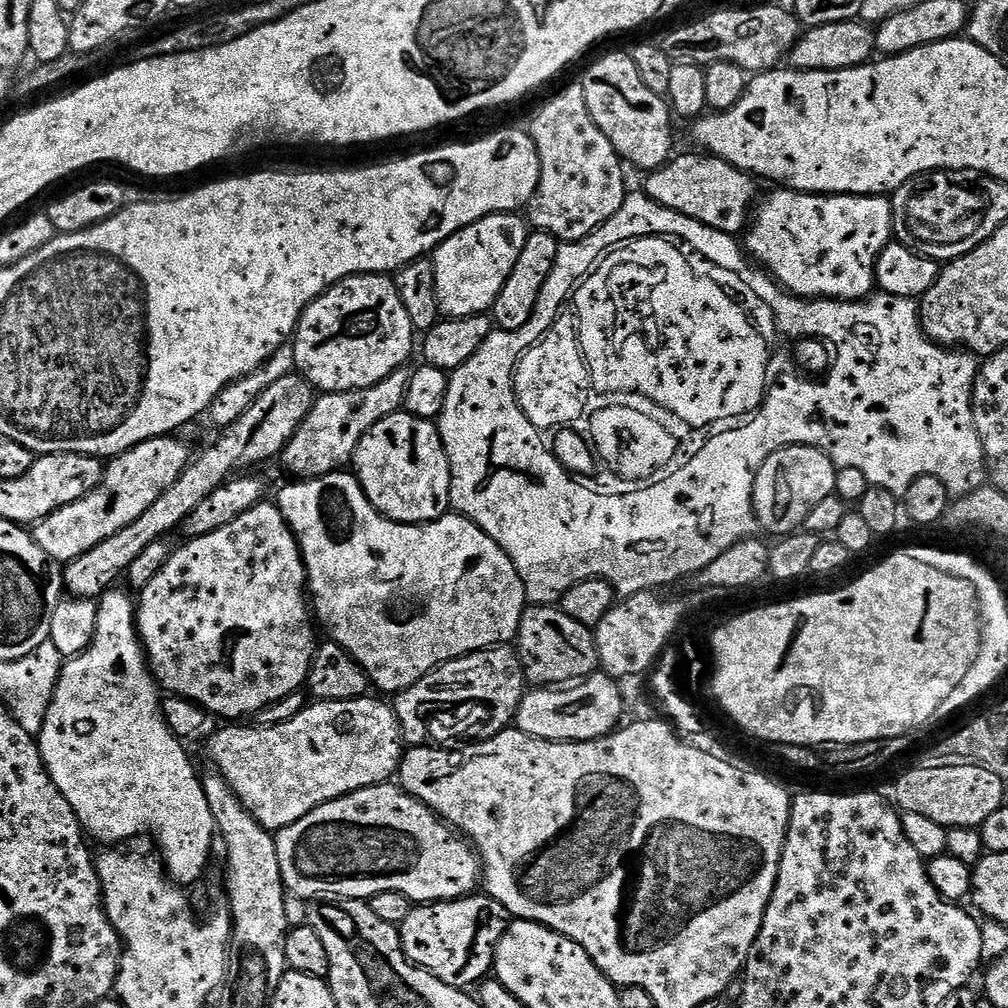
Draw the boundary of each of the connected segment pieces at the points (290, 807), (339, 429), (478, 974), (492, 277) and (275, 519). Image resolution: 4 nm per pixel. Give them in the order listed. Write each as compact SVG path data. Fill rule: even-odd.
M367 695L346 702L312 702L294 718L281 724L252 728L224 726L207 741L206 748L216 763L213 765L224 775L226 782L230 782L242 806L246 806L263 828L275 834L298 822L318 806L375 784L389 783L399 773L400 758L406 751L406 745L400 734L395 707L372 699L371 695Z
M405 366L373 388L317 395L310 414L306 414L302 426L298 426L298 430L284 447L282 461L284 460L285 470L293 472L296 475L293 477L309 481L351 465L362 434L366 434L366 430L370 430L370 426L374 426L382 418L403 409L412 373L413 369Z
M473 894L461 900L417 904L406 922L398 925L398 931L402 950L413 964L425 968L434 978L446 982L446 986L468 990L471 984L479 985L493 971L496 947L509 923L508 912L494 897Z
M497 214L442 241L432 260L441 313L451 318L478 316L491 310L498 294L502 294L502 286L506 286L506 278L510 278L510 270L514 270L514 262L518 262L518 254L522 254L522 246L526 246L529 231L529 225L519 215Z
M275 503L256 504L250 510L246 510L246 514L234 518L230 526L222 526L222 530L214 530L214 534L206 534L197 540L184 542L181 548L177 547L173 551L166 566L162 566L162 570L158 570L158 574L154 574L154 578L150 578L148 585L138 592L136 629L140 631L140 640L144 643L148 667L152 669L157 684L165 693L201 704L204 709L224 722L240 722L243 721L240 720L243 716L255 717L257 712L268 707L269 704L301 691L305 687L308 671L312 660L316 657L318 647L317 629L314 627L313 613L310 611L308 591L308 570L304 566L304 555L300 553L300 544L296 541L296 535L286 522L282 510L277 508Z

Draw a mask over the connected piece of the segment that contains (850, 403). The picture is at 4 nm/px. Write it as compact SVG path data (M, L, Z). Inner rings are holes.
M643 190L629 191L625 195L622 206L618 206L614 215L605 224L593 230L586 239L561 243L558 258L554 262L554 270L550 274L550 278L546 278L546 286L542 290L536 313L530 318L530 322L526 322L526 326L522 326L522 330L517 332L494 330L486 338L486 342L482 342L482 346L478 346L474 358L470 358L462 366L458 366L455 372L449 375L446 402L438 417L438 427L446 450L446 458L450 462L451 507L467 520L473 520L487 536L494 538L494 542L498 542L498 546L502 546L502 550L514 562L514 566L522 578L524 595L529 605L555 605L562 600L571 587L584 580L606 580L615 589L615 595L620 598L627 598L639 592L660 590L663 589L660 588L663 584L684 580L687 576L694 575L695 572L696 575L703 573L704 569L710 566L710 562L714 562L722 554L726 554L726 550L757 535L758 525L752 499L758 470L764 465L770 454L795 444L808 444L812 448L825 450L836 448L834 463L837 468L854 466L857 470L867 472L871 487L885 488L899 497L903 497L904 492L910 490L912 483L923 476L938 478L938 482L942 482L942 486L946 486L948 495L952 498L959 498L985 487L984 447L982 438L978 438L972 409L972 388L976 385L977 371L978 360L973 353L946 348L933 344L929 340L920 324L920 310L917 301L883 294L873 294L863 300L797 298L781 288L767 272L750 262L747 251L733 233L714 230L703 224L701 220L695 220L686 214L678 214L651 200L648 193ZM692 260L696 260L697 268ZM570 290L576 290L572 299L577 303L574 320L578 325L580 352L584 355L585 362L588 363L588 372L592 375L593 386L600 392L634 392L653 400L661 410L676 412L674 428L666 428L663 421L656 421L648 412L630 413L626 408L604 408L593 418L592 444L596 447L597 454L604 456L607 452L614 451L616 447L624 448L627 444L632 444L633 473L606 470L595 478L579 480L573 473L563 472L561 468L556 468L556 464L552 464L554 458L548 456L548 452L544 452L544 448L540 448L540 440L536 440L536 432L532 432L532 428L528 428L530 418L527 411L516 412L516 407L522 403L522 400L513 393L512 384L508 380L508 376L511 375L509 368L522 359L525 352L532 349L534 341L548 328L549 322L557 320L558 310L565 307L564 296L568 296ZM762 412L764 412L764 432L749 432L752 424L761 418ZM678 420L684 424L684 438L682 438L684 442L680 440L678 444L666 444L666 432L678 432ZM630 423L637 423L644 428L630 428ZM732 432L746 433L742 441L752 440L752 444L732 444L732 440L721 439L724 435L732 435ZM663 452L668 454L668 477L665 480L660 480L657 484L647 485L645 483L635 493L628 492L628 488L624 488L624 492L620 492L620 488L608 488L608 480L630 482L634 478L640 480L642 476L658 475L664 468ZM584 488L600 488L600 492L596 492L596 496L592 496L592 492L584 492Z

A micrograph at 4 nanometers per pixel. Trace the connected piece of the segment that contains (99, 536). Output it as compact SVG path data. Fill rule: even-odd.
M175 435L159 436L142 442L130 451L115 457L104 469L104 480L98 487L78 502L62 506L31 529L32 537L57 562L67 562L94 550L98 542L114 538L126 526L138 522L174 482L188 469L194 452L191 452Z

